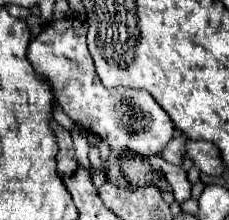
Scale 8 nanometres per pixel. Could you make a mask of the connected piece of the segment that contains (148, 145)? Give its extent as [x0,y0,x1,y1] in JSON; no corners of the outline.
[27,16,175,188]

